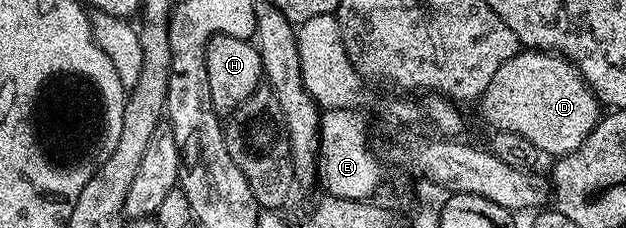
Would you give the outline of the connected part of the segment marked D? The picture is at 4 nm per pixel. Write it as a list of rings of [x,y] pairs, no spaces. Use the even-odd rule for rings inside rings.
[[[519,51],[515,57],[508,59],[500,67],[500,71],[496,71],[496,75],[492,75],[492,83],[488,83],[486,90],[482,92],[480,98],[480,106],[482,105],[482,117],[491,125],[494,131],[512,131],[512,135],[524,135],[524,139],[528,139],[528,143],[532,143],[538,148],[539,154],[546,155],[551,153],[554,159],[569,157],[571,153],[575,153],[580,147],[580,143],[584,143],[584,139],[588,139],[590,132],[598,126],[600,120],[600,102],[590,89],[590,84],[582,78],[582,72],[576,68],[573,63],[566,60],[565,57],[553,51]]]

